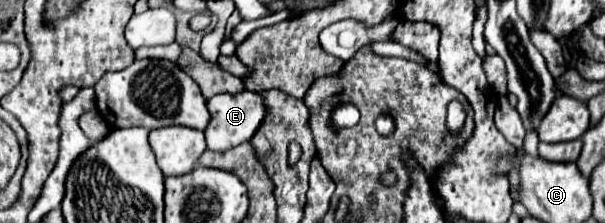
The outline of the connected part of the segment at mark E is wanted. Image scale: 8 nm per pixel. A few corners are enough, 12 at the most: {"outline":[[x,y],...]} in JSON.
{"outline":[[262,95],[208,99],[208,149],[250,141],[268,113]]}

